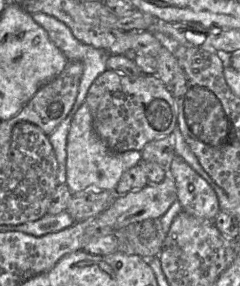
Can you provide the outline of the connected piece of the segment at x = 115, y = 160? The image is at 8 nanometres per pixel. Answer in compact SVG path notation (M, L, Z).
M85 101L72 118L66 151L66 184L71 194L85 190L115 191L123 173L138 165L142 159L140 151L114 152L102 142L94 129L91 111Z

